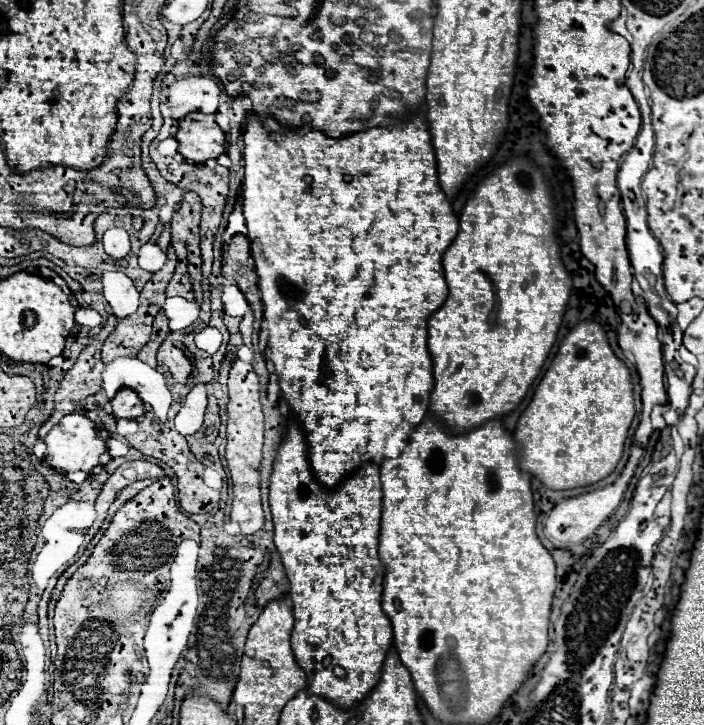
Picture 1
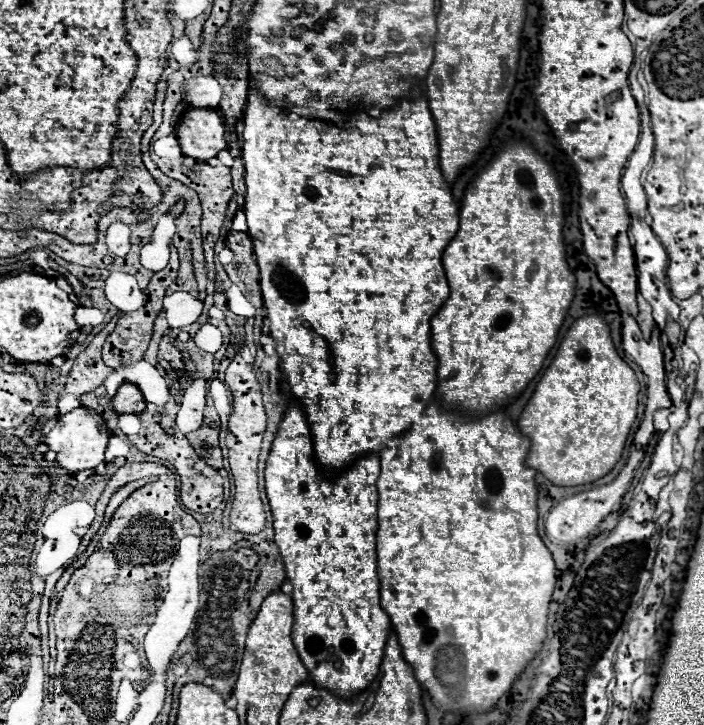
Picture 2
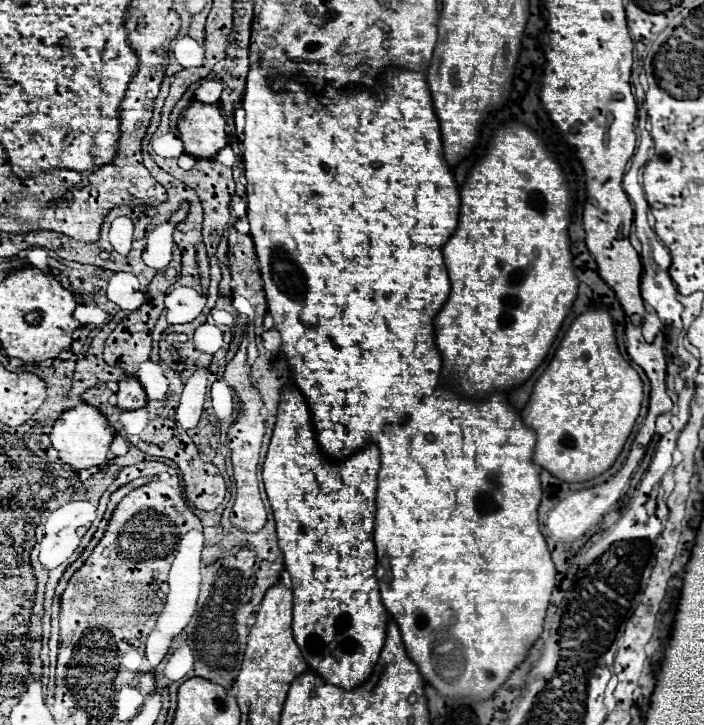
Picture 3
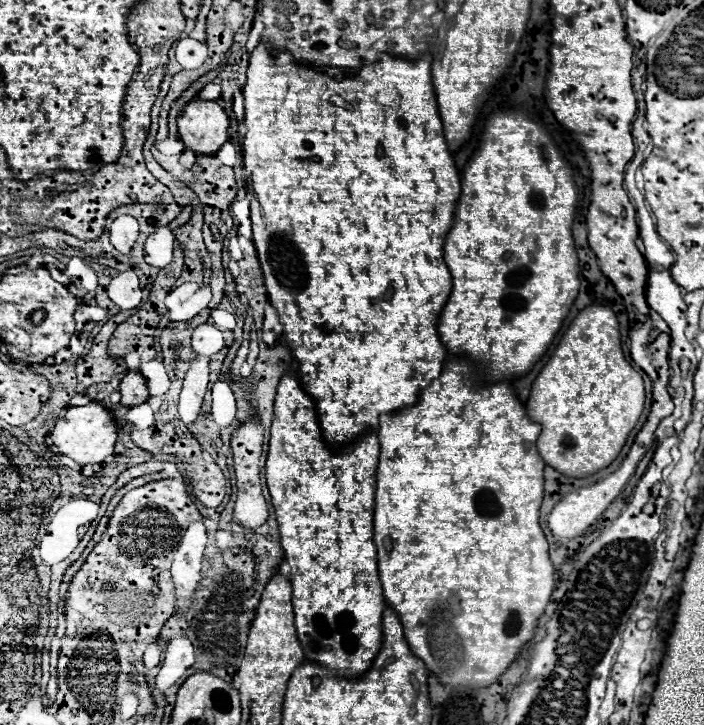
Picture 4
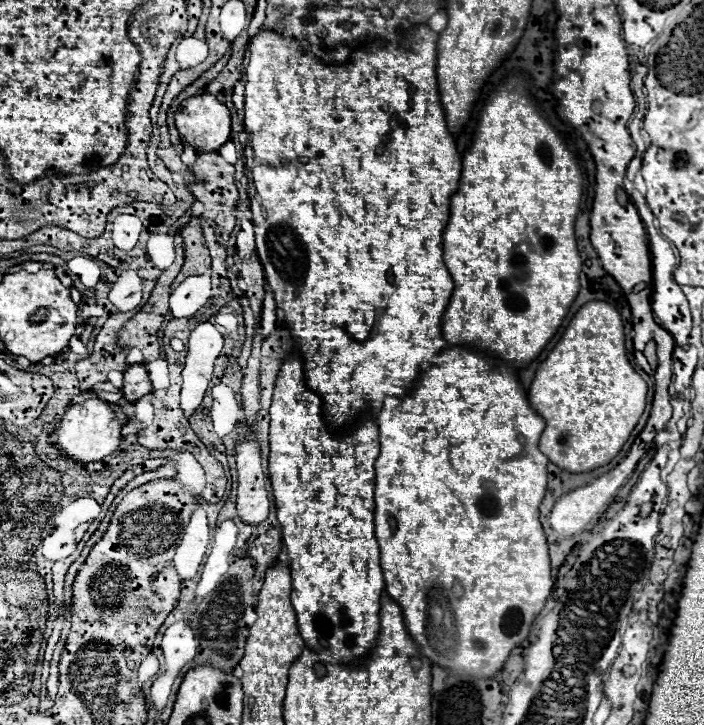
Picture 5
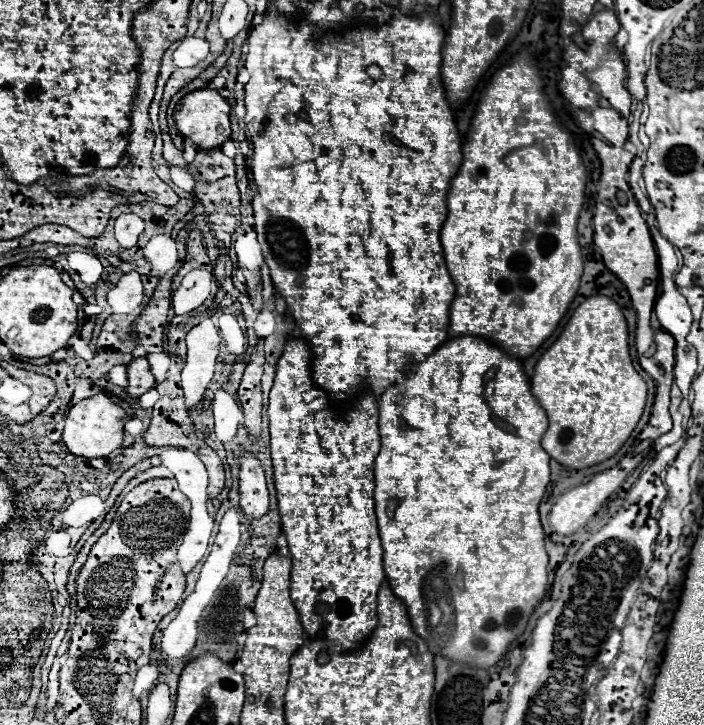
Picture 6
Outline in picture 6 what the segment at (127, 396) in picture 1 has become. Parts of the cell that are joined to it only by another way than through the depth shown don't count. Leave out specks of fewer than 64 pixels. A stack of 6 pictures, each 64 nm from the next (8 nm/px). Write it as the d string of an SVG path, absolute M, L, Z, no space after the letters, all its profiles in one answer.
M134 358L128 366L126 366L126 374L128 374L128 386L126 392L130 398L138 398L144 392L148 392L150 388L156 386L154 376L150 372L148 360L146 358Z

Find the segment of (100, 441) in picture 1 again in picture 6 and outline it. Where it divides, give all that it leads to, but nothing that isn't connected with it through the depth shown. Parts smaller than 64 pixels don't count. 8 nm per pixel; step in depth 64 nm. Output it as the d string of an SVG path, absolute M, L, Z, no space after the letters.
M100 392L92 398L86 398L78 404L74 404L64 420L64 432L62 432L62 444L68 446L70 454L74 456L82 456L86 460L92 458L106 458L108 454L112 454L114 450L118 450L122 446L122 438L124 438L124 424L128 420L128 414L124 412L124 408L120 408L118 404L114 404L106 392Z

